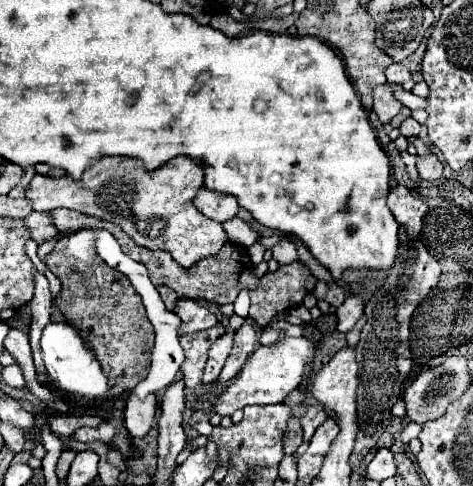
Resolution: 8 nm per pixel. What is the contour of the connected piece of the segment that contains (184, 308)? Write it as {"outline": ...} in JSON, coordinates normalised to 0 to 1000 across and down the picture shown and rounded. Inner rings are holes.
{"outline":[[[381,611],[372,619],[368,644],[385,656],[385,669],[381,669],[381,681],[385,685],[410,685],[410,681],[444,677],[448,669],[461,665],[457,648],[444,636],[419,628],[414,619],[393,615],[393,611]]]}

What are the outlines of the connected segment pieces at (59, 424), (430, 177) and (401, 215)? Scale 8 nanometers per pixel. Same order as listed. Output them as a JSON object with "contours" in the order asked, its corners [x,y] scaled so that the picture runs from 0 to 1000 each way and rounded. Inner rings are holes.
{"contours":[[[[118,854],[118,858],[110,858],[101,866],[106,887],[118,899],[148,899],[169,879],[199,879],[199,874],[211,874],[211,870],[216,870],[216,858],[199,858],[199,854],[173,854],[173,858],[161,858],[161,854]]],[[[884,319],[879,340],[884,340],[888,368],[896,368],[896,372],[930,372],[934,368],[934,335],[926,331],[922,319],[909,319],[909,323]]],[[[850,381],[825,389],[820,426],[825,426],[825,434],[833,438],[837,455],[841,455],[846,463],[854,463],[858,475],[863,475],[871,488],[879,488],[879,484],[888,479],[888,471],[892,471],[892,451],[896,451],[901,434],[905,434],[905,422],[901,422],[892,409],[875,405],[875,401],[867,397],[867,389],[858,389],[858,385],[850,385]]]]}

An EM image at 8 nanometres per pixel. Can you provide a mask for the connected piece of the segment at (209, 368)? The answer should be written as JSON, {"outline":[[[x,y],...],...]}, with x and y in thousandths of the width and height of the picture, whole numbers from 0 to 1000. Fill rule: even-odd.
{"outline":[[[478,685],[478,689],[469,689],[465,698],[452,702],[452,710],[448,710],[444,726],[440,726],[440,743],[436,743],[436,755],[431,755],[427,788],[448,788],[448,784],[461,780],[482,730],[486,730],[490,698],[495,698],[495,685]]]}

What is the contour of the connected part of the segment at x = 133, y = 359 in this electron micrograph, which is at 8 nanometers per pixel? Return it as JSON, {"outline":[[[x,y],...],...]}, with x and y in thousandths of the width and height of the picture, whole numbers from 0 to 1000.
{"outline":[[[173,471],[131,484],[114,512],[97,525],[93,541],[131,578],[131,599],[114,615],[118,632],[195,718],[216,751],[220,772],[228,776],[233,802],[203,821],[216,829],[241,817],[241,796],[279,805],[313,772],[317,726],[326,714],[326,677],[317,660],[309,660],[309,640],[300,636],[292,611],[283,611],[283,595],[275,595],[275,578],[266,578],[258,562],[233,553],[207,529],[203,512],[195,508],[195,479],[203,475]]]}

